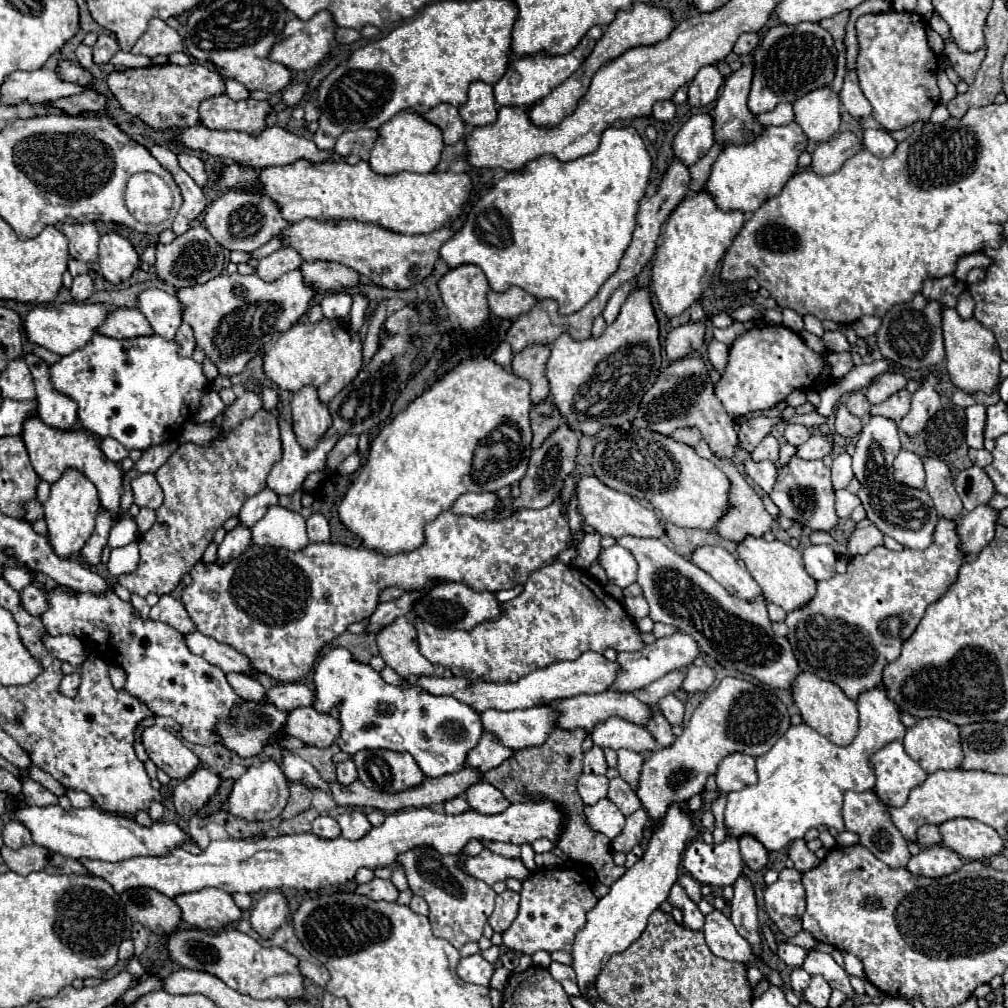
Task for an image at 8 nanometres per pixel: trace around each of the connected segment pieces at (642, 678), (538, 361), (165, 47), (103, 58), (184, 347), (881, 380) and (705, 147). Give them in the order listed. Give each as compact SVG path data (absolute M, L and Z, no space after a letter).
M676 630L674 634L670 636L664 636L664 638L658 638L656 642L652 644L646 644L644 650L640 652L620 652L616 662L618 662L618 674L616 674L616 680L612 682L610 690L616 690L616 692L634 692L638 688L644 688L648 686L650 682L666 676L668 672L674 672L674 670L682 670L686 668L688 664L694 662L694 658L700 654L700 646L698 642L686 634L686 632L680 632Z
M528 346L512 358L512 374L530 382L530 400L532 404L540 404L548 398L548 380L544 376L544 368L550 356L548 346Z
M152 18L148 30L138 38L138 42L132 48L132 54L144 54L144 56L170 56L172 52L182 50L182 36L170 28L164 20Z
M98 36L98 42L94 44L94 62L96 64L106 64L120 48L118 48L118 42L110 36Z
M182 322L182 326L178 328L178 332L176 332L176 342L180 344L180 350L178 350L178 354L180 356L192 356L192 352L194 352L194 334L192 334L192 328L188 326L188 324L184 324Z
M890 370L872 380L872 384L866 390L866 398L870 400L870 404L880 404L898 390L902 390L904 386L906 386L906 378L902 376L902 372Z
M696 114L678 130L672 148L676 158L690 168L712 148L712 144L714 144L712 116Z

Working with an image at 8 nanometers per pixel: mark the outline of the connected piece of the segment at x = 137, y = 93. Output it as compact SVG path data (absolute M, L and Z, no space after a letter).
M164 64L164 66L146 66L146 68L128 68L126 72L110 72L108 88L116 96L118 104L132 116L138 116L144 124L154 130L168 128L190 128L200 126L198 106L202 100L225 93L225 80L212 68L204 64Z

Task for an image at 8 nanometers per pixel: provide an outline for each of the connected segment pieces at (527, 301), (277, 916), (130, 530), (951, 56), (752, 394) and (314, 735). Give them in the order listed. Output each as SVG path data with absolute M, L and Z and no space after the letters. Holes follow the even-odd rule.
M512 286L510 290L498 294L498 292L488 292L488 304L494 316L504 318L504 320L516 320L518 316L526 314L532 310L532 306L536 304L536 298L530 296L528 292L524 292L522 288Z
M268 892L250 912L252 930L260 938L270 940L274 932L288 920L288 902L280 892Z
M122 516L122 520L118 520L108 536L108 546L110 548L118 548L124 544L130 544L132 540L138 538L138 528L136 528L136 520L134 518L126 518Z
M948 40L944 46L944 54L948 56L948 60L950 60L952 68L956 70L956 74L960 76L960 80L966 84L972 84L982 60L984 60L986 50L978 50L974 54L968 54L968 52L956 48L956 44L952 40Z
M756 324L730 346L730 362L714 392L732 418L754 410L770 410L784 402L794 390L812 390L820 382L840 382L854 368L850 352L824 352L818 354L784 324ZM824 368L830 368L824 378Z
M296 708L288 714L286 734L304 740L310 746L332 746L340 736L342 724L330 714L322 714L316 708Z

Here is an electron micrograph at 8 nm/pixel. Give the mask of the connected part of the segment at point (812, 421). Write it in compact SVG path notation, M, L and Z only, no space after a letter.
M812 412L812 414L806 414L806 416L794 416L788 422L798 422L798 424L804 424L804 426L820 426L826 420L828 420L826 416L820 416L818 412Z

